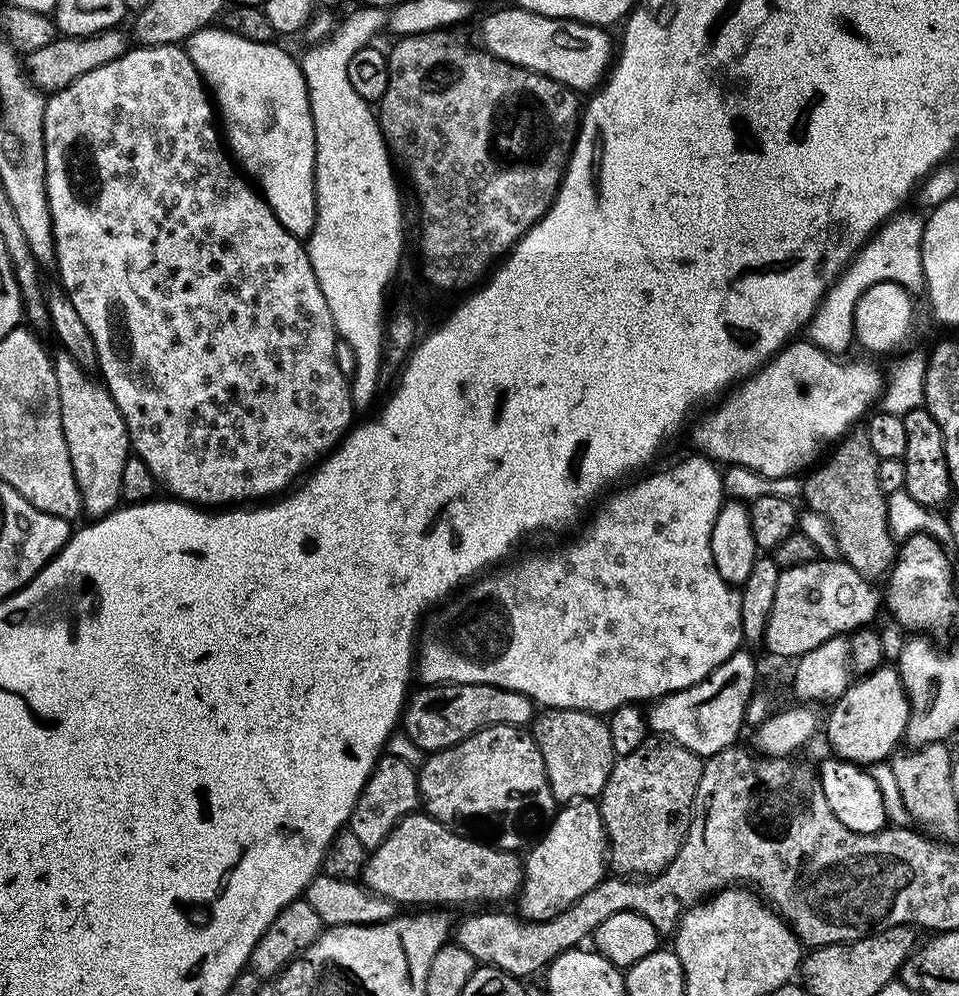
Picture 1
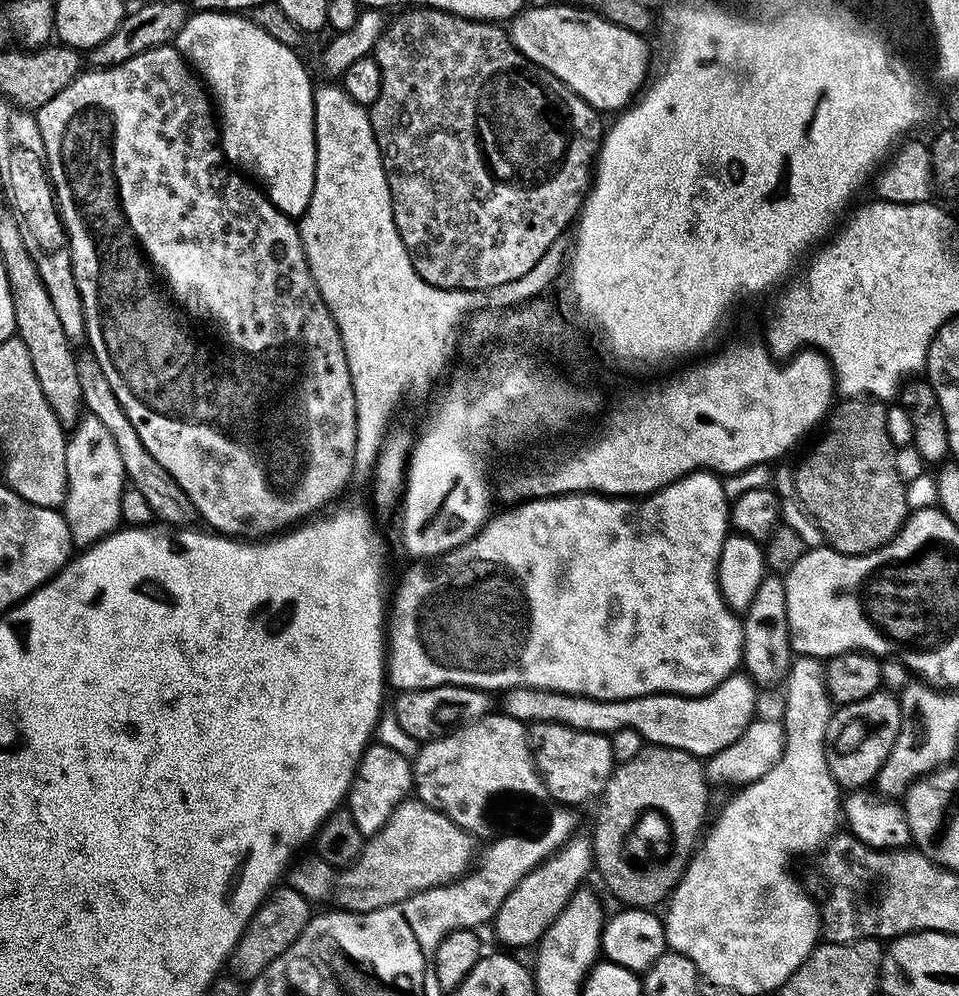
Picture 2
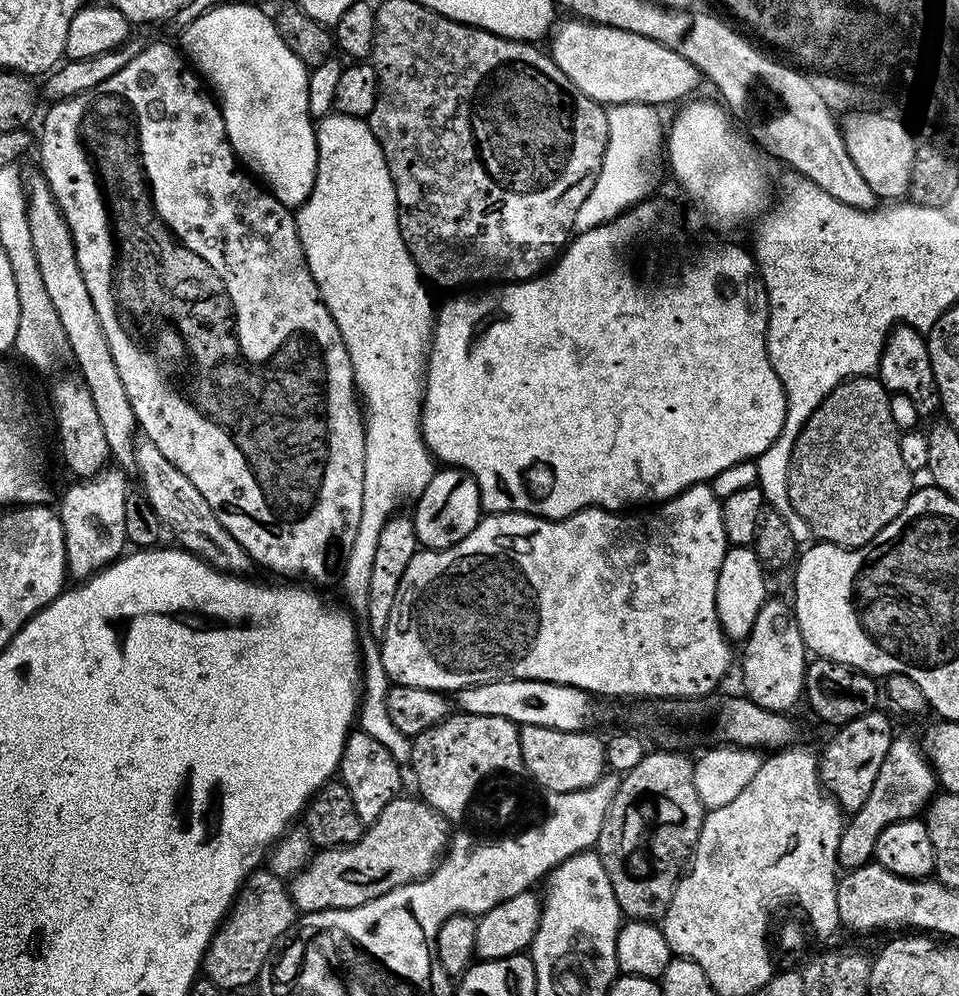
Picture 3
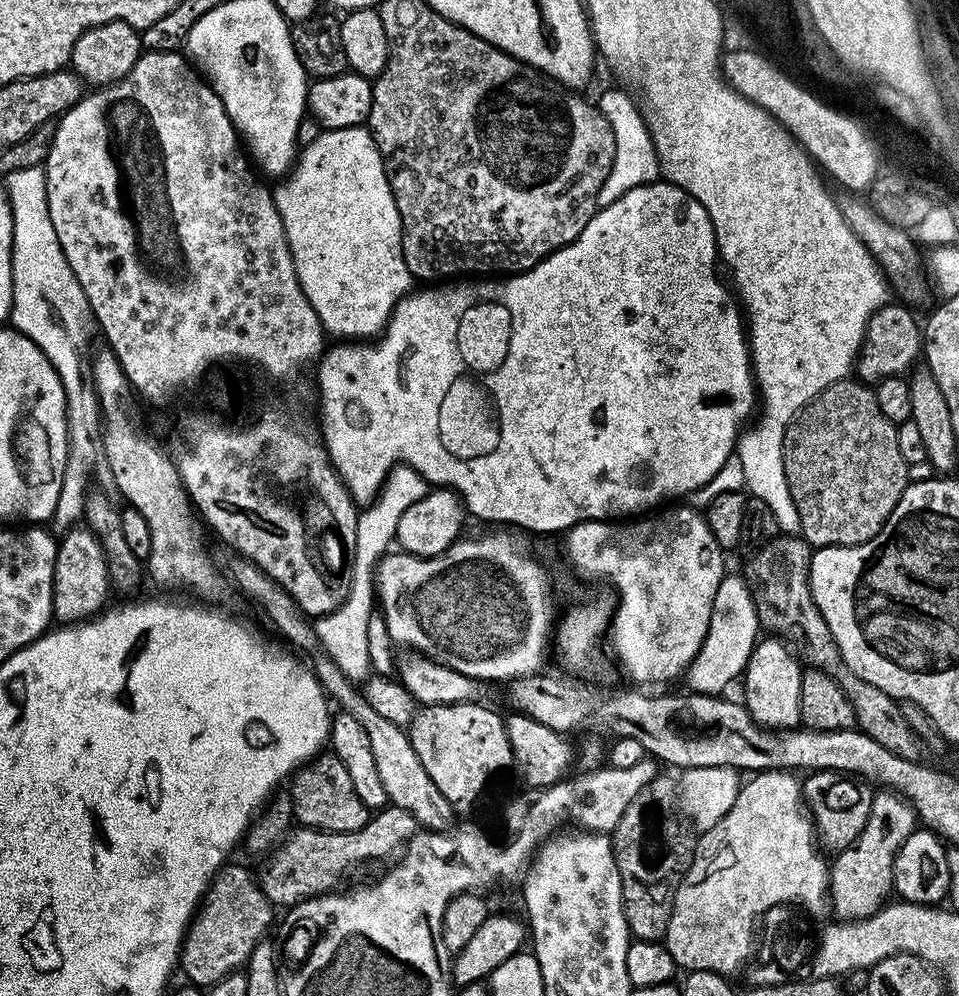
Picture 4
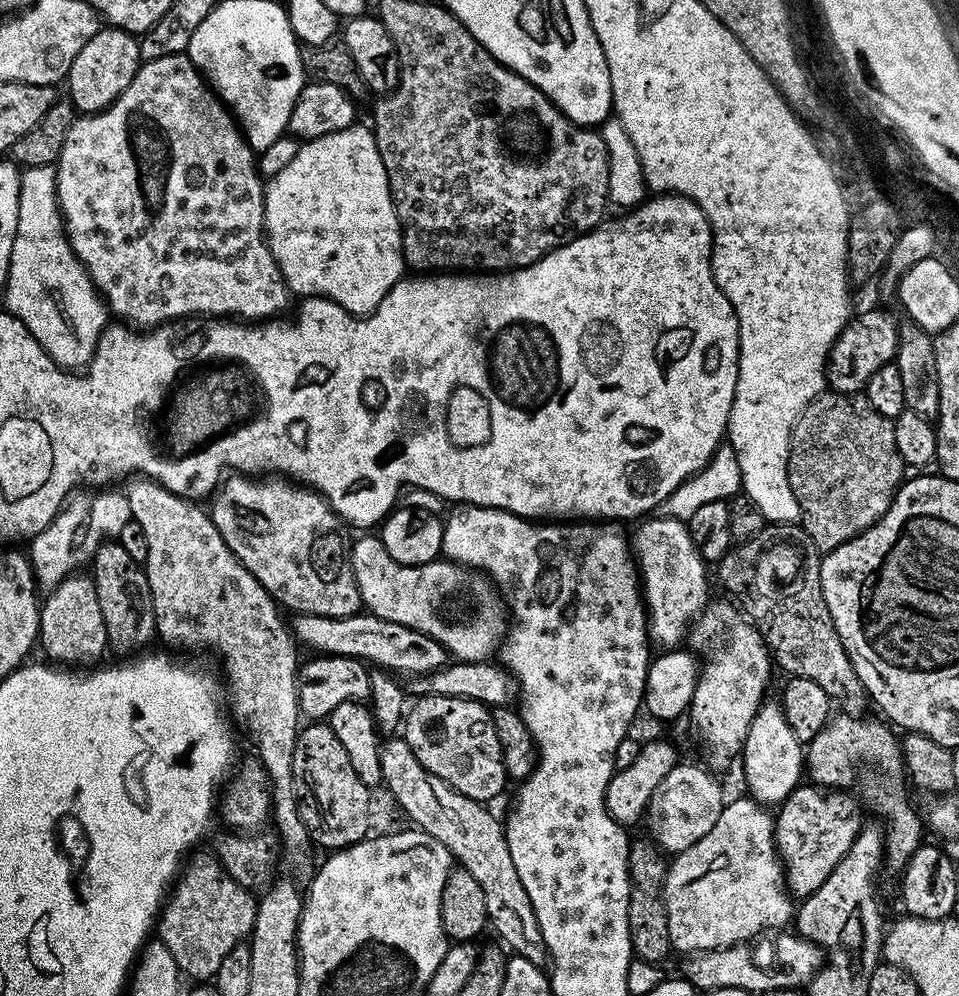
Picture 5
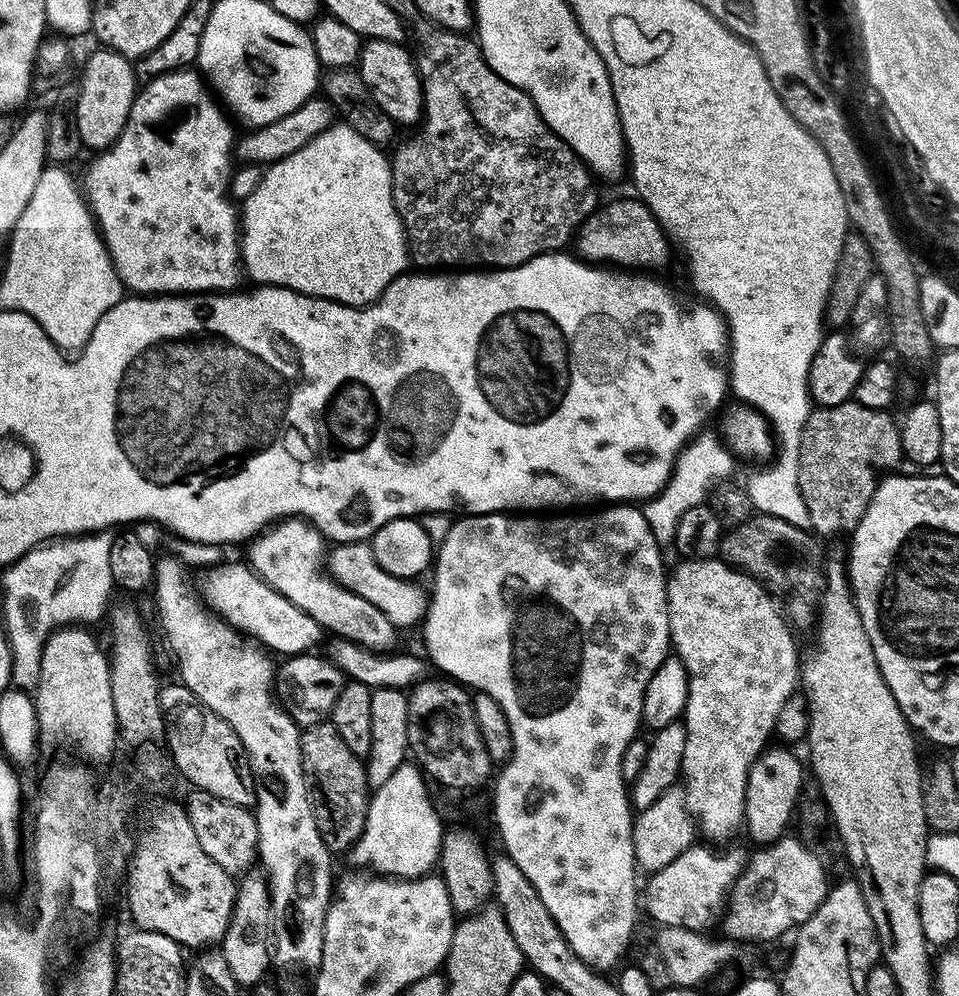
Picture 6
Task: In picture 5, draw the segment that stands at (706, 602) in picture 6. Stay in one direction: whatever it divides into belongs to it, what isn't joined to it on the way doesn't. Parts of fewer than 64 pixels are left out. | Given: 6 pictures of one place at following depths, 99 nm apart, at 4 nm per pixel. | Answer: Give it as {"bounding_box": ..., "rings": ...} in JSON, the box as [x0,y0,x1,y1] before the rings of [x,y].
{"bounding_box":[686,599,774,770],"rings":[[[713,599],[705,607],[686,637],[687,647],[702,661],[690,717],[697,738],[704,743],[707,767],[712,770],[726,767],[735,756],[737,759],[743,753],[750,724],[754,722],[760,705],[765,703],[767,696],[764,695],[772,680],[772,668],[774,672],[772,653],[755,624],[731,599],[723,599]]]}

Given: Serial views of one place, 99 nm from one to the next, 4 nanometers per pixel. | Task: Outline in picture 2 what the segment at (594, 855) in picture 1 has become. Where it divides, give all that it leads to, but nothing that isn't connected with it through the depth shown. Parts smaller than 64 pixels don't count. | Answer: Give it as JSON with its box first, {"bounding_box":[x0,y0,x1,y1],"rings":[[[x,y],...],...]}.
{"bounding_box":[494,835,594,950],"rings":[[[573,835],[572,839],[552,853],[549,860],[541,862],[537,868],[530,870],[518,886],[502,902],[502,906],[496,911],[494,927],[496,927],[496,936],[505,944],[505,949],[516,950],[512,948],[528,948],[539,945],[540,939],[550,930],[550,926],[562,914],[566,902],[585,883],[584,880],[594,868],[592,859],[592,841],[587,835]]]}

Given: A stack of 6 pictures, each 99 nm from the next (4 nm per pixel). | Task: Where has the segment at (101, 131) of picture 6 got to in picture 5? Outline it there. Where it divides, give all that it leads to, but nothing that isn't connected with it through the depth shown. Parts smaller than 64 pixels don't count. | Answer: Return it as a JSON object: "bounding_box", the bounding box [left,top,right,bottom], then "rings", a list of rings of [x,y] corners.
{"bounding_box":[66,26,142,114],"rings":[[[102,26],[86,46],[82,46],[78,58],[74,58],[74,66],[70,66],[66,77],[68,84],[67,99],[71,100],[77,113],[91,114],[102,112],[134,82],[134,74],[142,63],[140,40],[133,33],[124,32],[121,28]]]}

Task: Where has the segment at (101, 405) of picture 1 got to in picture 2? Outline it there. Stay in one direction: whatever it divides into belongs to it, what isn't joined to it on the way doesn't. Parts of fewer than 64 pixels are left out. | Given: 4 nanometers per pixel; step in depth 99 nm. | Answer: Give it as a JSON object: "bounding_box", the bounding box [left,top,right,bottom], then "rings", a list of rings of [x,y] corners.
{"bounding_box":[62,414,126,550],"rings":[[[91,414],[85,415],[71,429],[67,437],[66,470],[68,471],[68,493],[62,505],[64,521],[72,535],[72,543],[77,549],[83,550],[104,540],[121,527],[120,507],[122,506],[122,490],[126,487],[126,477],[122,458],[118,454],[118,446],[114,446],[114,437],[98,417]]]}

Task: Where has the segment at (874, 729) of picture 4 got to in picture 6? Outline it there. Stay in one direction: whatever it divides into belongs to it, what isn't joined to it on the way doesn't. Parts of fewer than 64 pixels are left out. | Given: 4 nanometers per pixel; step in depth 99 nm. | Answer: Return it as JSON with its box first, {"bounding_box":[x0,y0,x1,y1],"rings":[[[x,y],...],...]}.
{"bounding_box":[718,514,826,629],"rings":[[[753,514],[746,522],[733,524],[725,531],[724,537],[720,539],[718,556],[724,563],[731,564],[732,567],[739,568],[740,571],[754,577],[772,593],[773,597],[779,598],[787,619],[797,629],[798,627],[811,629],[818,616],[820,598],[824,595],[826,556],[820,553],[819,543],[821,544],[821,541],[807,527],[799,528],[790,522],[782,522],[782,518]]]}

